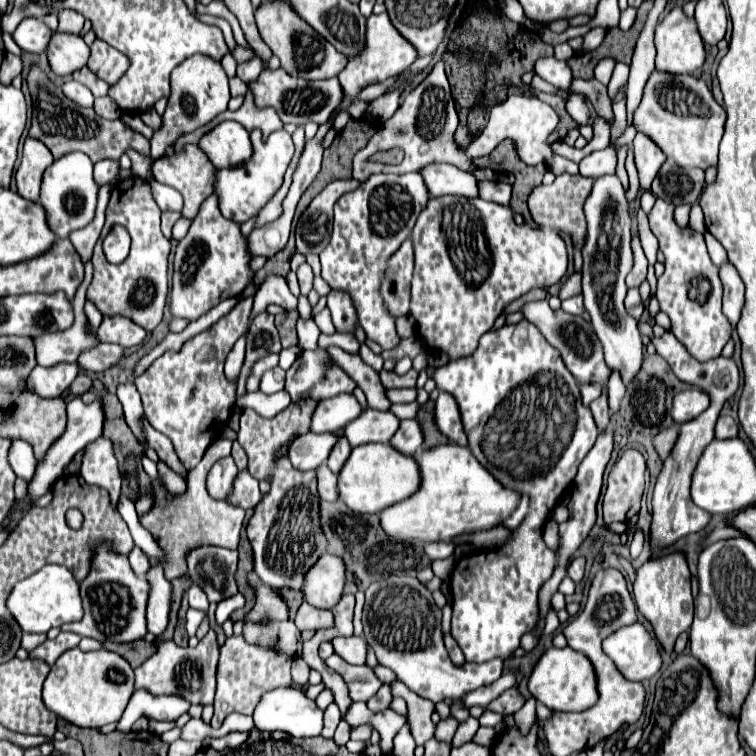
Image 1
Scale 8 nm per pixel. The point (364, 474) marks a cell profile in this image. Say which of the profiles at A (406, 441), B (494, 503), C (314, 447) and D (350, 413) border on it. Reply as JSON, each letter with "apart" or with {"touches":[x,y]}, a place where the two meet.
{"A":{"touches":[400,451]},"B":{"touches":[413,493]},"C":"apart","D":"apart"}

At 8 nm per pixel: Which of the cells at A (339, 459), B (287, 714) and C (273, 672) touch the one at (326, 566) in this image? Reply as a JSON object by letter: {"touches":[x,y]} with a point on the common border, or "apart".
{"A":"apart","B":"apart","C":"apart"}

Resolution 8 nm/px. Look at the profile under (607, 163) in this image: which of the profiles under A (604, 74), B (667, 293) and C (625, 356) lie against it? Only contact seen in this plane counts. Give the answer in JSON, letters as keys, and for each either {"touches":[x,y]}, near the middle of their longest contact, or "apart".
{"A":"apart","B":"apart","C":{"touches":[603,175]}}

